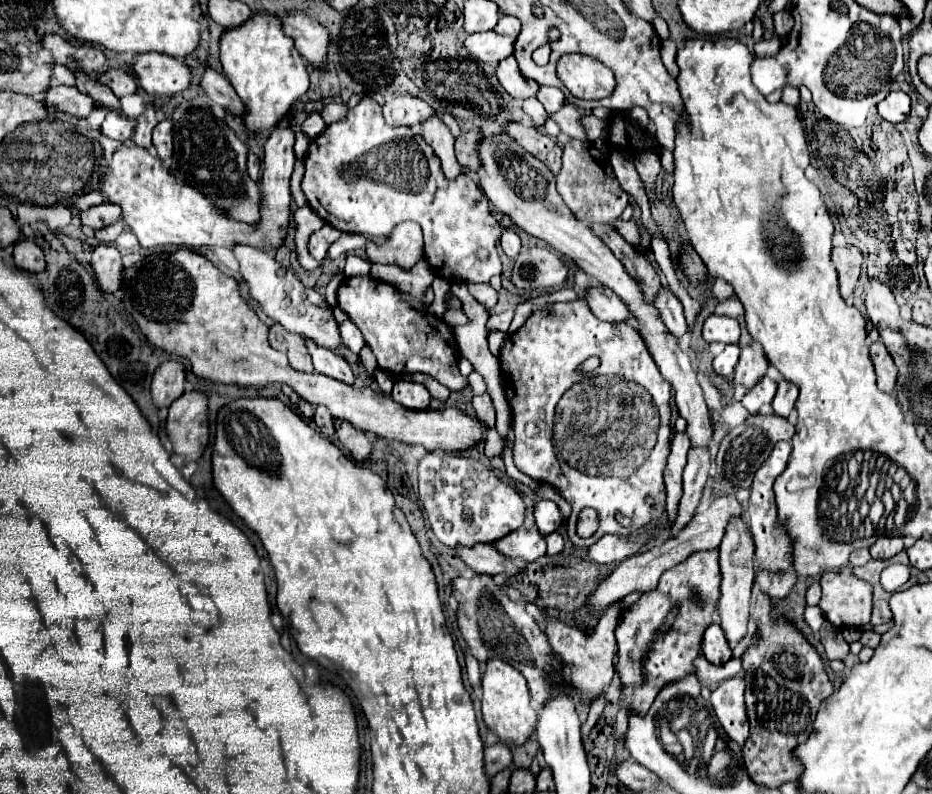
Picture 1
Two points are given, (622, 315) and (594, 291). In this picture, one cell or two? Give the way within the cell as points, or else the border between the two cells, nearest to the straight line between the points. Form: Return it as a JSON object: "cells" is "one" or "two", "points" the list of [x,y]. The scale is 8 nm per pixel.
{"cells":"one","points":[[614,310]]}

